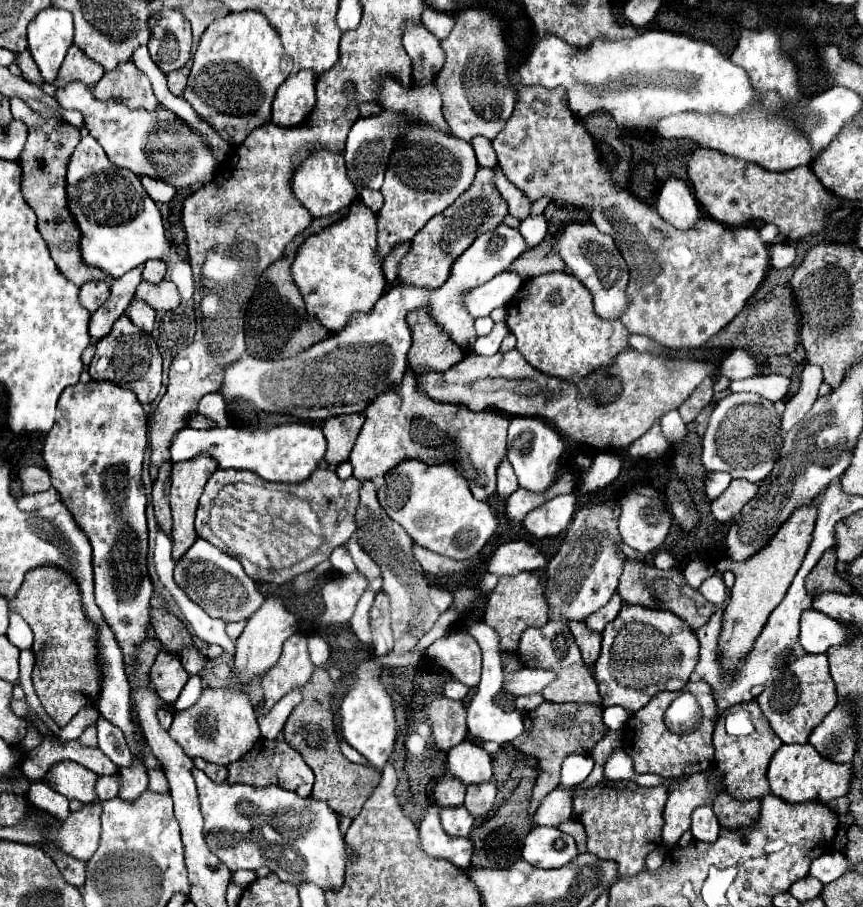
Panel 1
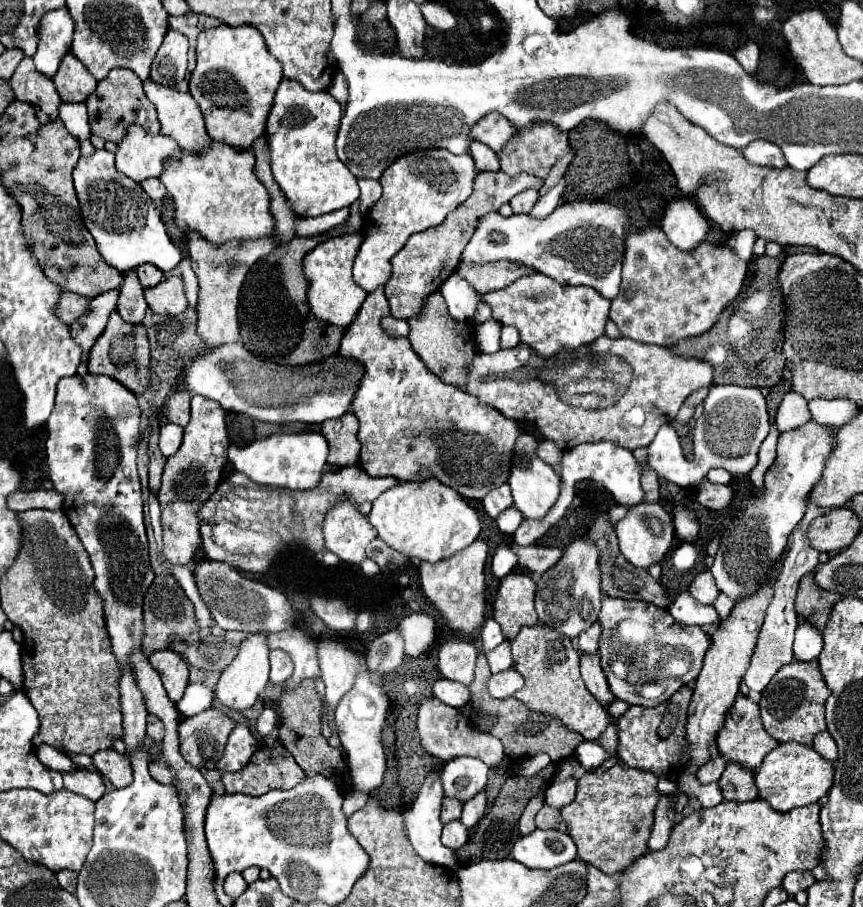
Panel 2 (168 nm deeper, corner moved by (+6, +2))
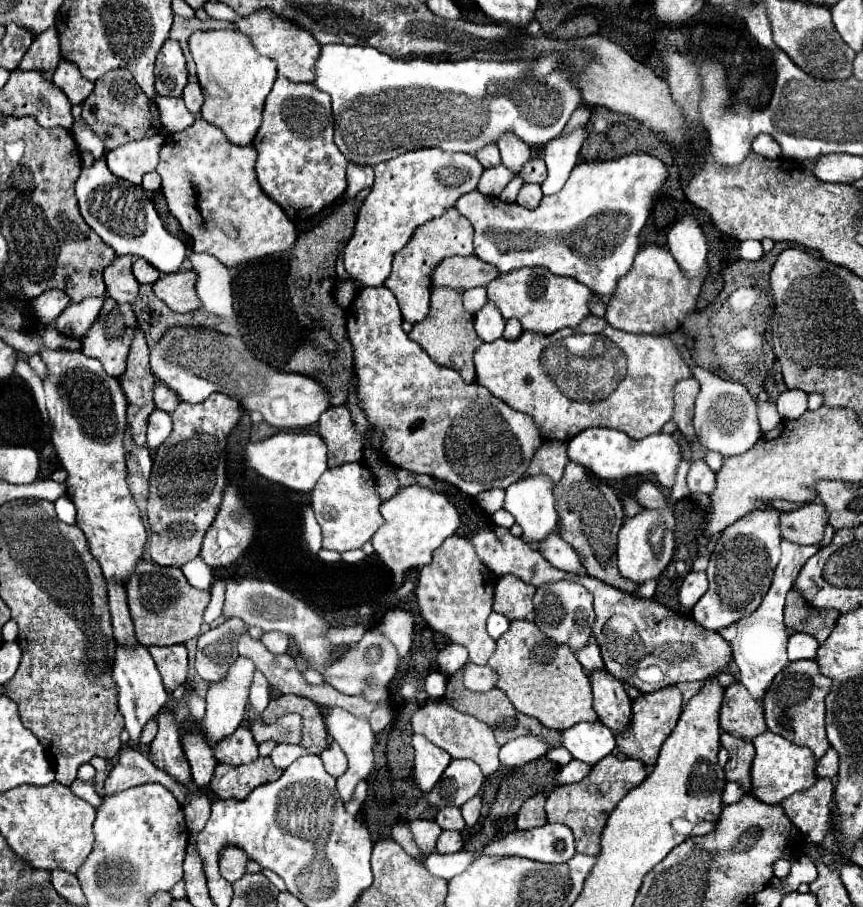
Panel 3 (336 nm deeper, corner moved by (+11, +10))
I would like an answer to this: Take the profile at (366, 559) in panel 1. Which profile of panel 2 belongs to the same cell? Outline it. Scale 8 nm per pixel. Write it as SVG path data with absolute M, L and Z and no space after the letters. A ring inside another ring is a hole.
M342 501L328 509L324 519L324 547L344 563L360 565L366 559L366 547L372 539L376 539L376 531L354 503Z

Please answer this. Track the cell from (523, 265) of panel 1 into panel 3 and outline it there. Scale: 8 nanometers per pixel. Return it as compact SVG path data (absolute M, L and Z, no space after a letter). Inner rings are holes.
M467 255L467 257L449 257L443 263L439 263L431 275L431 281L433 285L451 289L455 287L471 289L485 287L495 277L499 277L499 271L493 265L477 259L475 255Z

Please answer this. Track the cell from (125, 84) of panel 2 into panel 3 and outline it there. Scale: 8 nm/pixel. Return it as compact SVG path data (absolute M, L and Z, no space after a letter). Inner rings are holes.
M113 69L95 81L93 93L83 103L83 119L105 143L107 149L115 149L129 141L157 135L161 131L155 103L141 91L141 87L127 69Z

